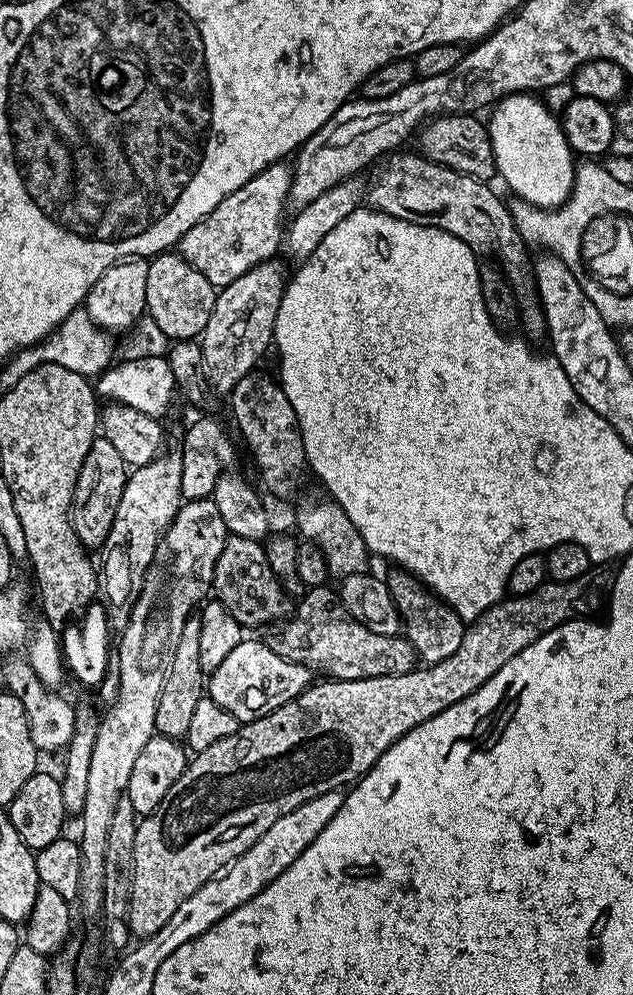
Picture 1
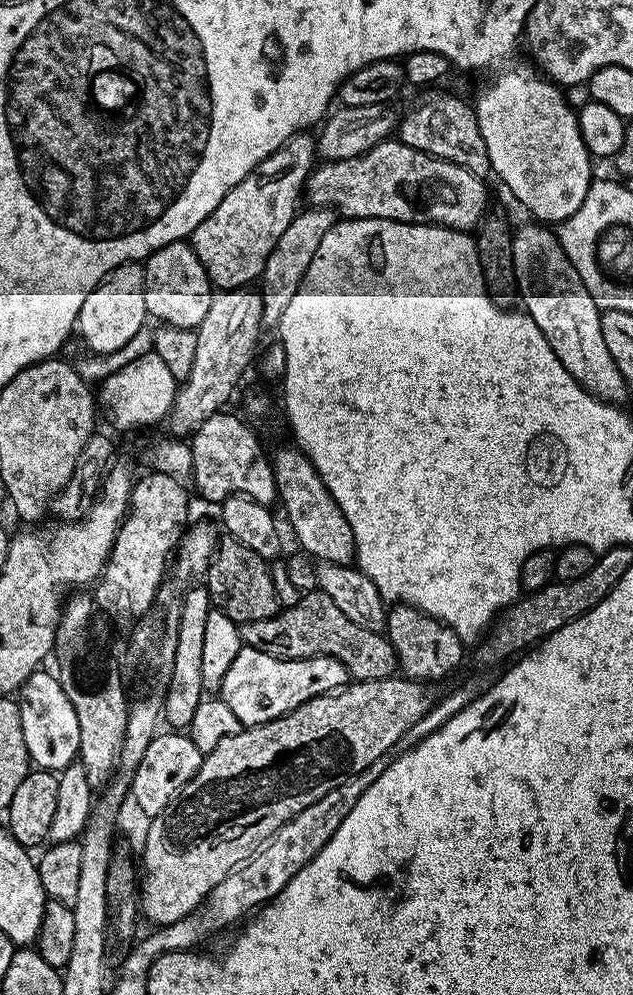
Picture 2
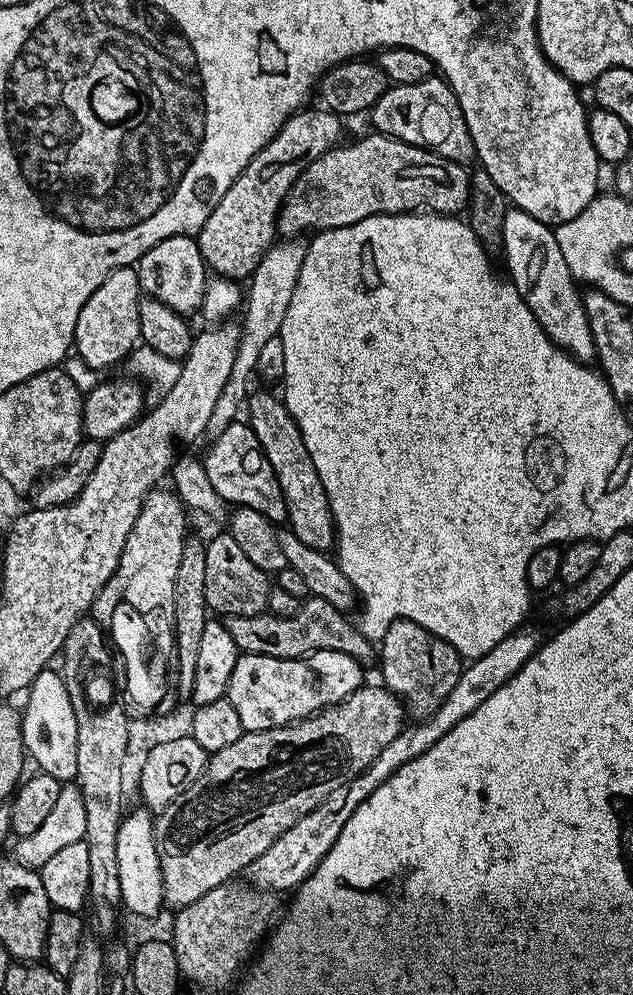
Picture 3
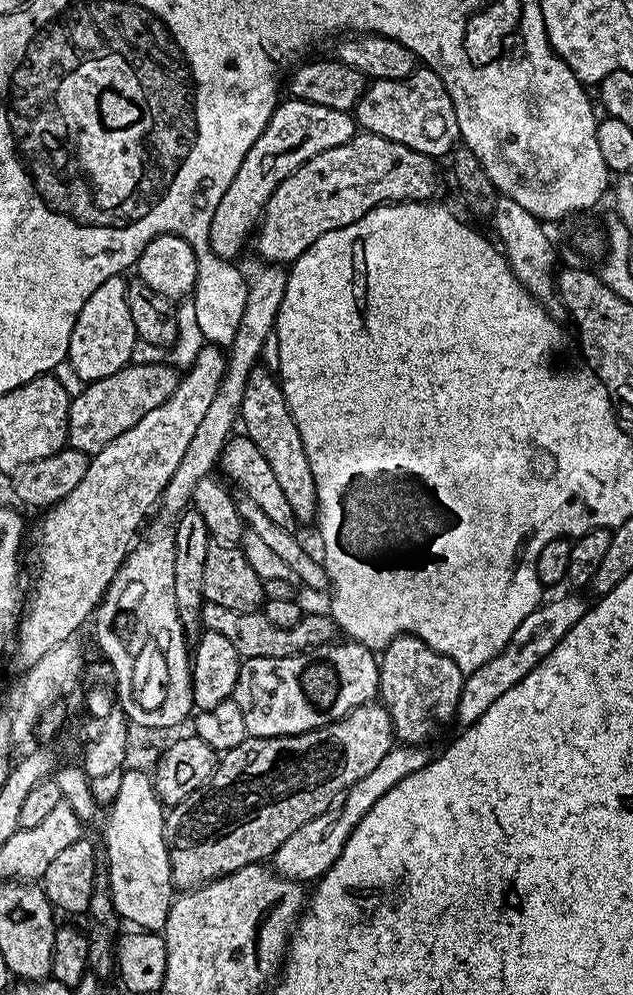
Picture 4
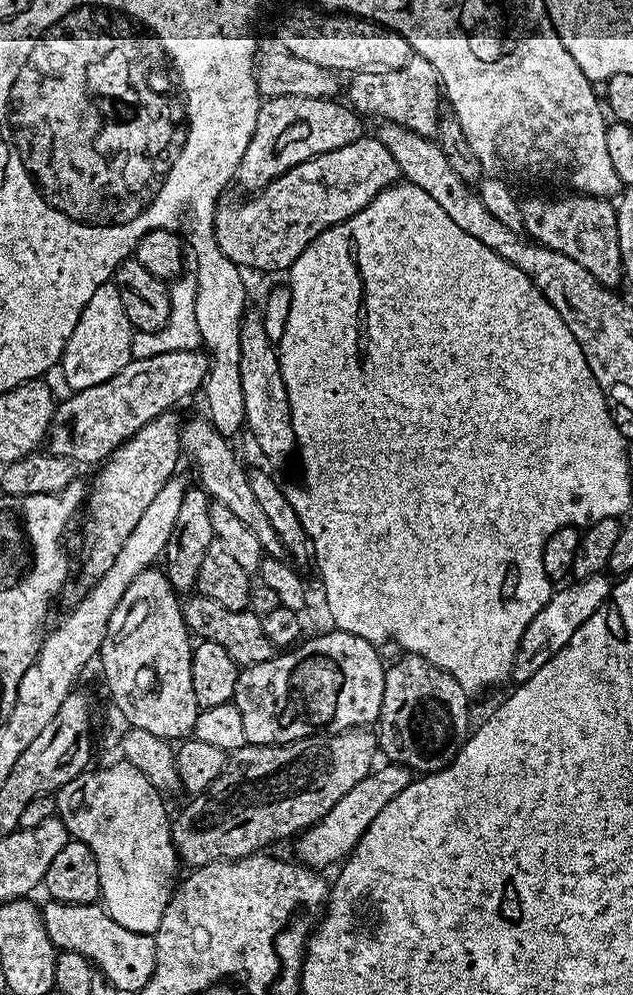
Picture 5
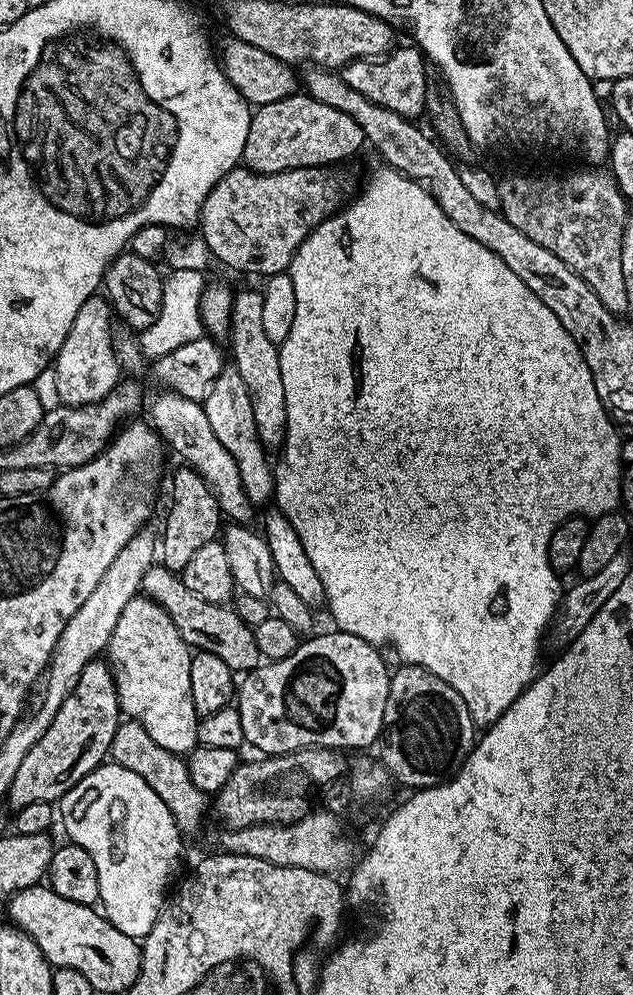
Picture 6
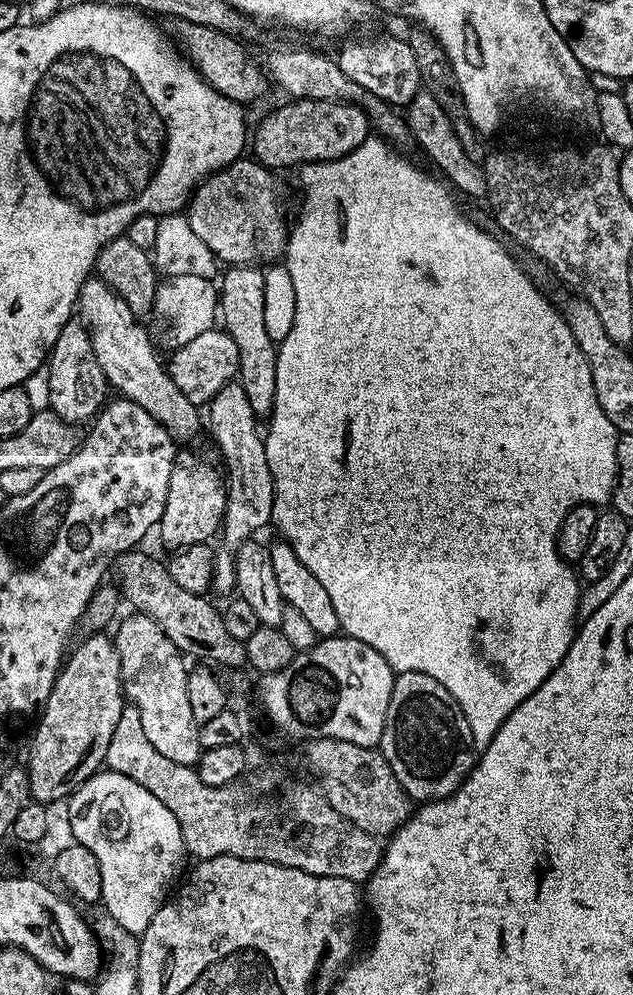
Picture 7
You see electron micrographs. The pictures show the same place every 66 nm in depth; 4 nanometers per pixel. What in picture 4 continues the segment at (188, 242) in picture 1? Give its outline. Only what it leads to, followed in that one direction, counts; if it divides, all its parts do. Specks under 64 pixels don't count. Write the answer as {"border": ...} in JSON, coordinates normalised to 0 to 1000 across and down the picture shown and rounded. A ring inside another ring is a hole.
{"border":[[[466,98],[444,99],[442,104],[436,106],[420,131],[414,131],[408,143],[401,143],[401,147],[395,147],[389,159],[382,159],[382,167],[376,167],[376,175],[370,175],[370,183],[363,183],[357,195],[351,195],[351,203],[344,203],[344,211],[338,211],[332,239],[329,240],[335,244],[338,253],[352,261],[371,262],[373,256],[384,251],[385,244],[390,241],[393,244],[395,238],[406,232],[411,219],[417,215],[417,208],[433,195],[433,191],[439,191],[445,182],[458,179],[458,175],[464,175],[464,171],[471,171],[471,167],[477,167],[490,159],[496,159],[496,155],[502,155],[509,151],[521,151],[528,147],[540,147],[540,143],[553,143],[564,135],[566,126],[556,113],[521,111],[521,107],[502,107],[496,103]]]}

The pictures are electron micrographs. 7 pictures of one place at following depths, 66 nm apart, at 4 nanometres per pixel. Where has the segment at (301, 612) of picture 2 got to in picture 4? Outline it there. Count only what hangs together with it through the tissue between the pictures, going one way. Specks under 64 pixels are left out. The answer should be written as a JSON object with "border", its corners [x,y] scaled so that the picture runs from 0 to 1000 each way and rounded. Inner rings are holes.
{"border":[[[324,606],[316,625],[327,634],[352,637],[368,647],[370,653],[376,653],[382,661],[472,659],[485,655],[488,651],[506,651],[512,647],[526,646],[534,639],[531,626],[518,617],[512,619],[483,617],[471,625],[471,629],[441,631],[433,629],[433,625],[427,625],[427,621],[417,619],[415,614],[378,615],[376,613],[357,613],[357,609]]]}

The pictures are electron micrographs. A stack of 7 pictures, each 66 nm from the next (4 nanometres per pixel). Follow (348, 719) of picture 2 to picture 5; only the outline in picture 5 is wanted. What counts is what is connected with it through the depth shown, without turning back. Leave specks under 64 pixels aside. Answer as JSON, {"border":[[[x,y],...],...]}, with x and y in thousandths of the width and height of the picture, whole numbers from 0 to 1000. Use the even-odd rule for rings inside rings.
{"border":[[[558,732],[548,736],[536,736],[526,740],[491,740],[490,742],[477,742],[466,744],[457,748],[395,748],[390,747],[374,756],[365,757],[359,761],[354,769],[354,776],[325,796],[319,796],[302,801],[303,804],[284,816],[284,821],[270,825],[272,844],[278,851],[278,858],[299,873],[318,872],[327,868],[336,868],[346,864],[381,864],[390,860],[403,860],[422,848],[430,848],[434,844],[449,844],[453,840],[466,841],[499,828],[518,815],[528,810],[528,806],[534,806],[534,802],[540,802],[540,798],[547,798],[547,794],[553,794],[553,790],[566,790],[566,786],[572,786],[572,782],[578,782],[583,776],[589,775],[591,767],[588,763],[594,760],[594,748],[597,749],[597,740],[592,735],[577,734],[575,732]]]}

